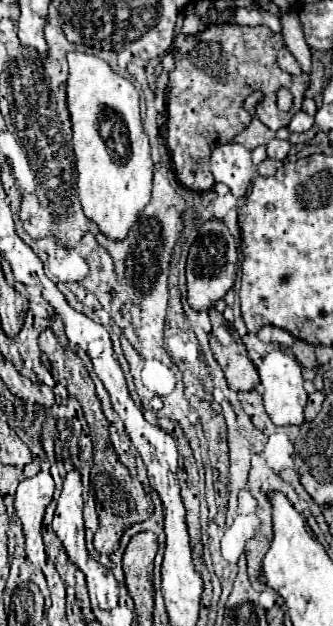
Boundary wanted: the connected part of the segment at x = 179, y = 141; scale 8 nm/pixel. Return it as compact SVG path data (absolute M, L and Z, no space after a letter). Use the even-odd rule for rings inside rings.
M222 24L208 26L194 36L180 34L174 40L176 68L168 82L168 118L166 118L166 144L172 154L172 164L178 182L194 192L204 192L214 186L210 174L210 154L218 144L228 144L236 134L250 126L250 114L244 110L244 100L254 90L264 92L264 102L256 106L258 118L270 128L286 128L296 112L302 108L304 92L310 86L306 76L290 76L276 64L276 52L284 46L282 34L274 34L268 26L239 26ZM288 88L294 94L290 112L276 108L276 92Z

